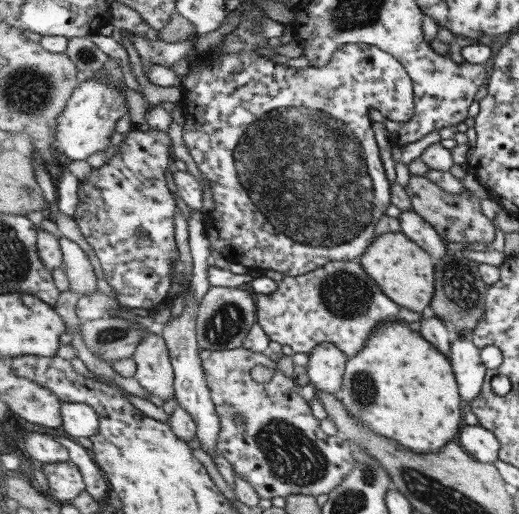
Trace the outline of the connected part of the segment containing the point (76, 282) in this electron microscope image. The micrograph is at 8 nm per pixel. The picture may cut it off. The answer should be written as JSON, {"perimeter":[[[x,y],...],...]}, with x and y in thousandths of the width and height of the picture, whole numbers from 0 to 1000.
{"perimeter":[[[116,461],[123,494],[123,527],[133,543],[133,566],[152,568],[158,576],[187,562],[187,539],[168,492],[141,467]]]}

